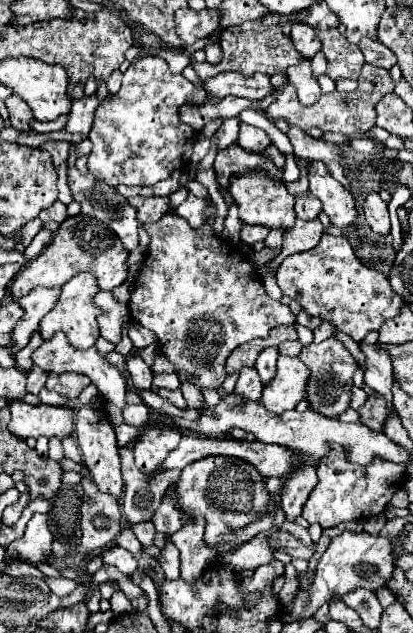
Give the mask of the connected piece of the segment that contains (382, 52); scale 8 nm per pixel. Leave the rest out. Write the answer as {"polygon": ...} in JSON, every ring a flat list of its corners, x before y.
{"polygon":[[363,39,359,43,359,49,363,51,365,61,373,63,373,65,389,70,397,64,397,58,393,52,385,47,385,45,382,45,382,43,379,43,379,41]]}

